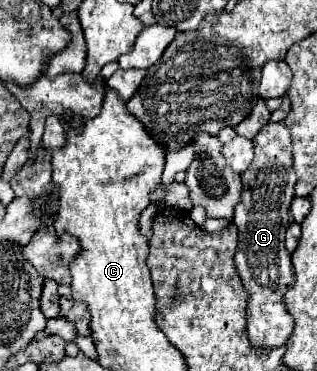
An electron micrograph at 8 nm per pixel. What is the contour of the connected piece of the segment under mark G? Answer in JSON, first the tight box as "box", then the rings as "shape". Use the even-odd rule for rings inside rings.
{"box":[234,121,296,349],"shape":[[[284,121],[268,123],[252,139],[254,161],[242,173],[242,199],[234,211],[234,223],[238,227],[238,251],[236,251],[236,271],[242,279],[244,289],[250,293],[246,321],[248,339],[252,347],[272,349],[286,345],[294,329],[294,319],[286,311],[282,301],[284,293],[294,283],[294,271],[290,263],[290,253],[284,247],[284,231],[294,221],[290,213],[290,203],[294,197],[296,173],[292,169],[292,141]]]}

